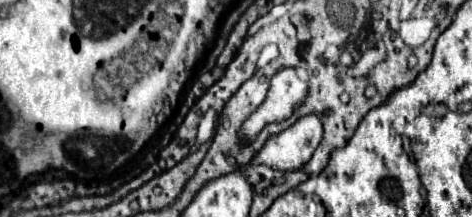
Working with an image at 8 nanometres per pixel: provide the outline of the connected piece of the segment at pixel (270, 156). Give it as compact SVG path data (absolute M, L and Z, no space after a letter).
M303 115L285 131L271 135L253 163L263 163L281 171L301 169L323 137L323 123L317 115Z

